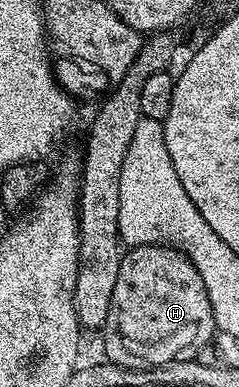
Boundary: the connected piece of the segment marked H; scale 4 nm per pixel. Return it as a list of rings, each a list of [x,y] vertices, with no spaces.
[[[167,245],[130,248],[121,258],[104,333],[108,360],[122,367],[168,365],[180,349],[207,344],[215,326],[211,299],[207,299],[207,287],[203,287],[199,271],[179,249]]]

